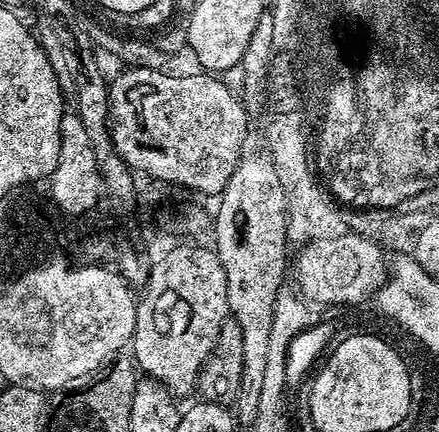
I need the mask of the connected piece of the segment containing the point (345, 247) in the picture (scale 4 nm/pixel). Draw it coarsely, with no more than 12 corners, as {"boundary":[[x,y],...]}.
{"boundary":[[363,235],[311,241],[298,290],[320,306],[368,302],[389,274]]}

